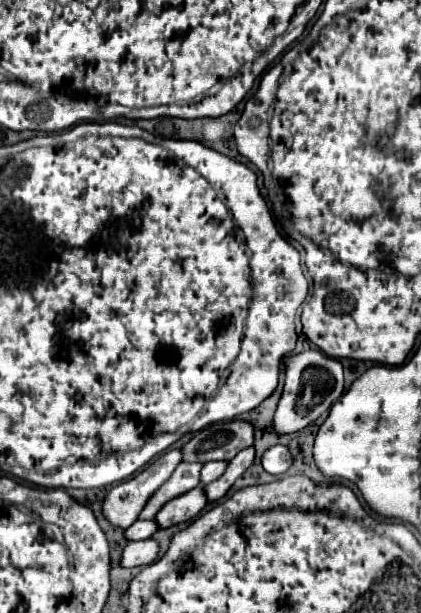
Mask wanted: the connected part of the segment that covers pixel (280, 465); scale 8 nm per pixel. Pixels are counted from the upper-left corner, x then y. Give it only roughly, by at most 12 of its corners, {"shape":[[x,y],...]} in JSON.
{"shape":[[273,445],[263,453],[263,469],[281,475],[291,467],[287,447]]}

